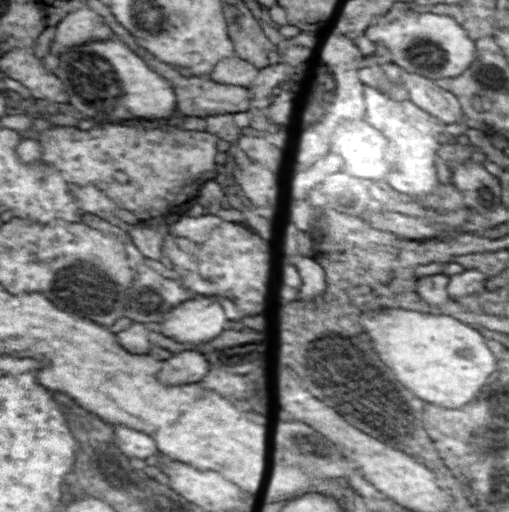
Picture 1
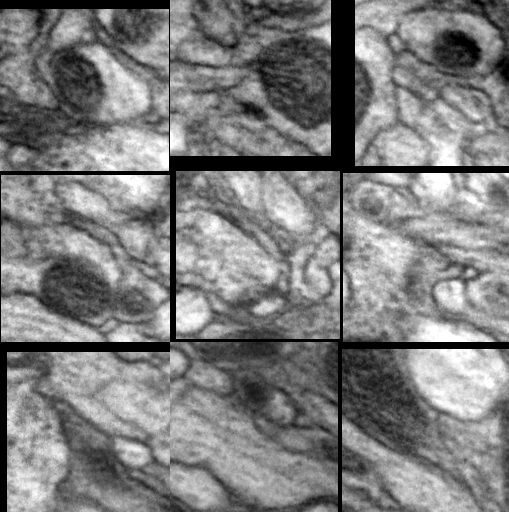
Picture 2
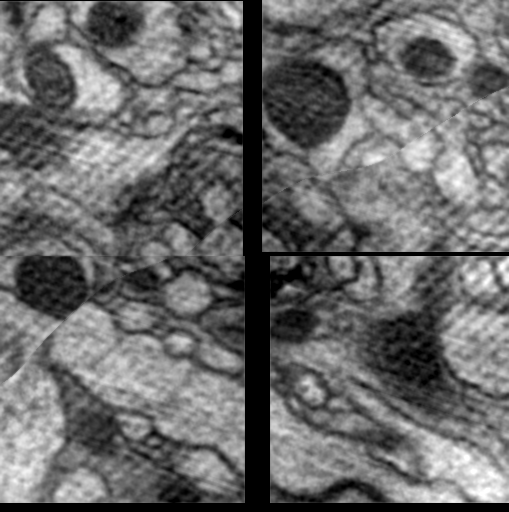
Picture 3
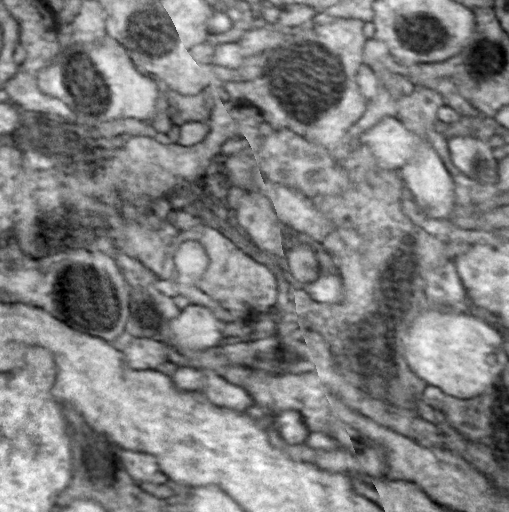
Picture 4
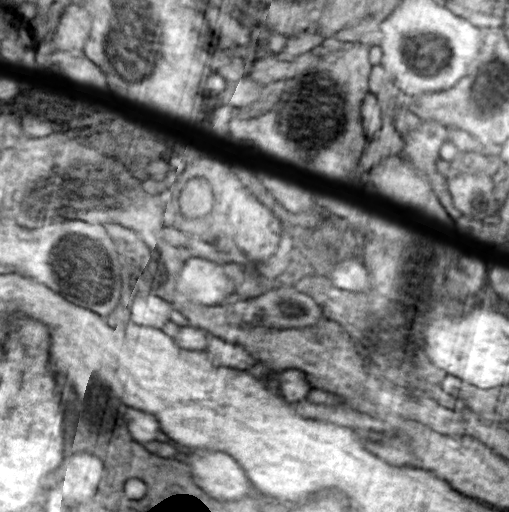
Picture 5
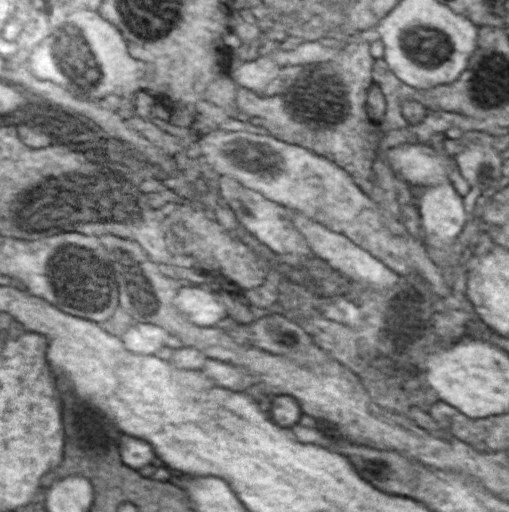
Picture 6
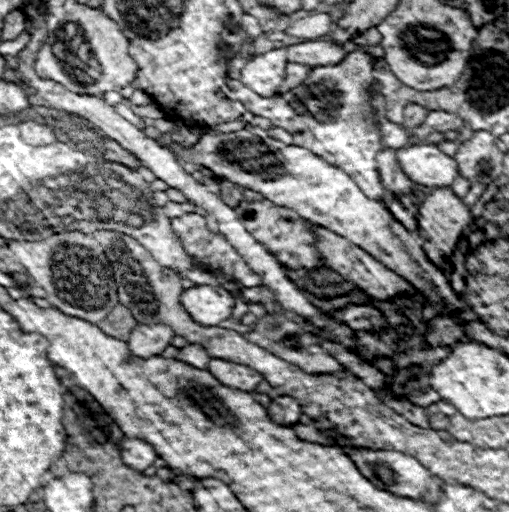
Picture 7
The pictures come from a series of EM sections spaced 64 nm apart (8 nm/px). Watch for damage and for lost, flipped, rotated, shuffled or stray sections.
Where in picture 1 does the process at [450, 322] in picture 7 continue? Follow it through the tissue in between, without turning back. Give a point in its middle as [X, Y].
[432, 290]

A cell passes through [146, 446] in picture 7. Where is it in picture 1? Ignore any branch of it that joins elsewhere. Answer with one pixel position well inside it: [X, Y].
[133, 444]

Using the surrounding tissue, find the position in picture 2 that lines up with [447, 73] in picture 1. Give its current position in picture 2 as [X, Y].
[478, 72]

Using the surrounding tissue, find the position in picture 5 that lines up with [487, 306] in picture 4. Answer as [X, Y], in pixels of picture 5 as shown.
[507, 293]

